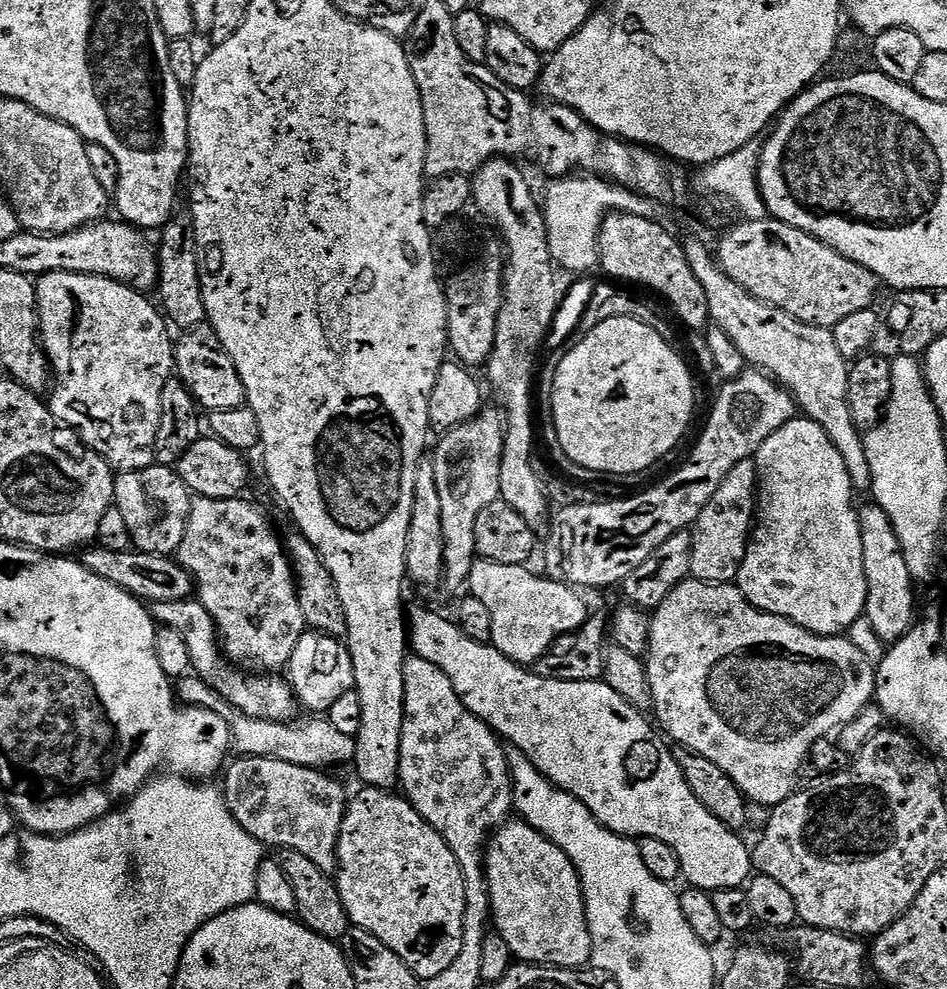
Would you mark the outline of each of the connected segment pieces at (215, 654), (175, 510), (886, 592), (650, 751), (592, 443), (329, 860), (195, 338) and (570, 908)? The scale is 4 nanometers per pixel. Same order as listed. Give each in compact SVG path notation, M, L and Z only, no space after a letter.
M189 598L178 602L152 604L150 611L157 625L172 628L178 634L182 634L186 650L190 650L192 672L199 676L209 689L217 691L230 706L254 719L273 720L278 723L297 719L298 701L292 693L292 685L279 675L257 674L230 662L220 647L216 623L210 618L208 611L200 605L199 599Z
M153 464L146 470L122 472L116 476L114 506L126 517L133 545L139 551L153 552L155 556L171 557L186 534L186 522L192 509L193 497L177 474L175 467Z
M869 502L865 508L859 509L858 515L862 530L862 566L866 570L864 616L873 634L884 646L891 646L909 632L917 619L916 592L912 589L914 581L910 566L906 566L906 558L902 555L898 534L894 534L894 526L886 510L875 502Z
M408 608L406 627L411 651L426 662L434 662L438 670L450 678L461 702L488 725L497 737L526 754L528 761L548 781L557 784L564 792L574 794L574 798L578 798L578 802L582 802L582 806L586 806L586 810L590 810L590 814L594 814L594 818L598 818L598 822L602 822L602 826L611 832L629 838L649 836L666 842L666 846L678 854L683 879L688 879L687 883L691 887L714 893L719 888L747 885L754 872L749 845L744 845L733 829L718 822L718 818L714 818L714 814L710 814L710 810L706 810L706 806L694 798L694 790L690 790L673 749L655 727L652 729L648 725L649 717L645 713L639 712L630 706L630 702L614 694L614 690L610 690L603 679L566 682L542 678L535 671L506 658L491 644L466 638L459 624L449 617L448 620L428 608Z
M623 314L614 318L606 318L586 338L576 340L573 348L560 360L556 368L556 377L552 380L552 424L556 427L556 440L560 448L580 468L588 472L609 472L612 476L632 476L635 472L644 472L651 464L656 464L667 452L676 448L676 443L684 436L688 423L692 420L692 411L696 408L696 388L692 385L692 372L688 364L675 351L673 345L668 344L650 326L638 322L634 318Z
M241 756L233 759L223 773L224 801L242 830L259 844L302 854L318 870L332 874L336 871L338 834L342 834L350 796L327 775L318 768L303 768L270 757Z
M203 322L180 337L181 340L177 339L174 344L174 372L201 409L213 412L245 407L248 395L242 386L242 378L238 378L238 370L222 342L218 342L218 334L214 334L212 325Z
M509 819L489 839L484 878L488 882L495 931L506 938L506 946L510 946L517 961L577 970L591 961L592 939L580 876L554 842L523 820Z

